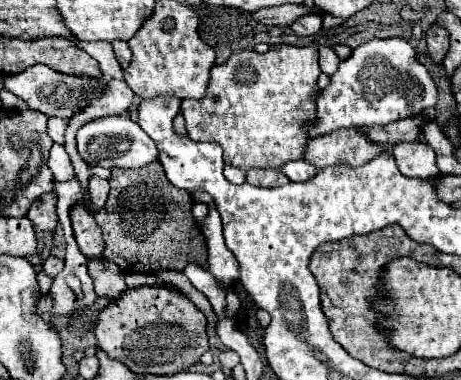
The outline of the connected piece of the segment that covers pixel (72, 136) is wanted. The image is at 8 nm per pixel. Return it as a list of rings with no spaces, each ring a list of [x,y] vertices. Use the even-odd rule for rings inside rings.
[[[108,80],[104,92],[92,100],[90,106],[86,106],[84,110],[80,110],[78,114],[74,114],[68,120],[68,128],[64,132],[64,140],[66,140],[66,152],[68,156],[78,154],[76,150],[76,132],[80,126],[84,126],[86,122],[100,118],[100,116],[124,116],[128,114],[128,108],[132,104],[132,90],[126,86],[124,80]]]

